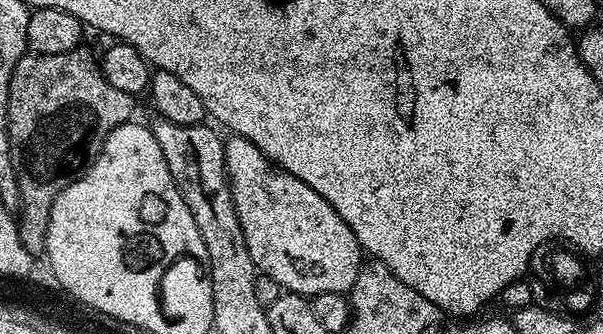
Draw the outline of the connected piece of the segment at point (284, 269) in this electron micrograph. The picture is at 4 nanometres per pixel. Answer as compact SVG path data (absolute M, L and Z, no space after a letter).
M229 136L225 143L225 174L229 177L229 191L235 204L237 222L243 228L243 240L251 260L257 265L260 273L271 276L281 285L282 291L302 296L314 296L321 293L344 295L353 289L359 276L363 261L361 245L355 240L355 232L303 180L291 176L279 166L274 166L255 144L246 138Z

